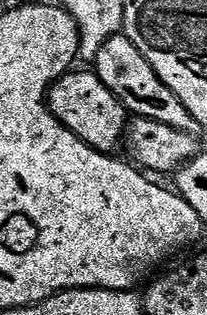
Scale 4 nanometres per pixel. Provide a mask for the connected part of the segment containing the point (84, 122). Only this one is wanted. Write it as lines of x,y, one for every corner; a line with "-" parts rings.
85,70
64,74
49,88
47,101
49,111
54,114
76,138
83,140
94,150
100,150
102,154
112,155
117,145
122,145
127,134
127,127
131,121
131,115
124,104
111,93
99,80
95,72
89,74

